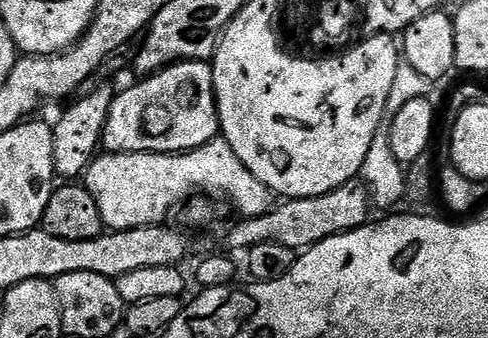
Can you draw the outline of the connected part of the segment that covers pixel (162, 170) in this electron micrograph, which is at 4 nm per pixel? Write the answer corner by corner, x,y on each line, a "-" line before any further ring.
222,137
210,139
204,147
198,147
192,151
180,151
174,155
153,153
152,151
134,151
124,155
118,153
100,154
84,172
83,185
93,197
93,201
96,202
104,226
113,231
141,229
162,224
166,220
163,218
178,203
180,205
186,204
196,193
202,193
207,197
224,195
237,210
243,211
239,213
249,219
269,213
277,203
273,192
261,181
257,181
257,177
253,177
253,173
249,173
249,169
245,169
245,165
241,165
241,157
237,157
237,153
233,153
227,140

